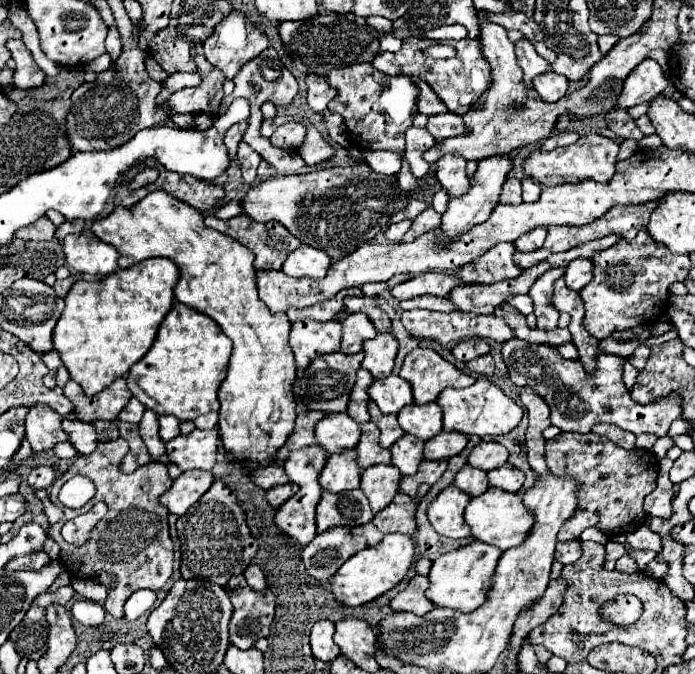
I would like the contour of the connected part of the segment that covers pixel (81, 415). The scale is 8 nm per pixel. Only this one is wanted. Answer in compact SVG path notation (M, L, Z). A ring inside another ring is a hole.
M124 377L116 379L108 389L96 393L94 397L84 395L80 385L70 379L66 383L66 387L64 387L64 395L74 405L74 413L70 417L86 421L86 423L92 423L96 419L114 421L118 417L118 413L124 409L124 405L132 397L130 389L126 387L126 379Z

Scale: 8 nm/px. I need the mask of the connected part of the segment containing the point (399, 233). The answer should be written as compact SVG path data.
M404 219L404 221L400 221L400 223L392 223L392 225L386 229L386 237L388 237L390 241L394 241L394 243L400 243L402 237L406 235L406 231L410 229L410 225L412 225L412 221L408 221L408 219Z

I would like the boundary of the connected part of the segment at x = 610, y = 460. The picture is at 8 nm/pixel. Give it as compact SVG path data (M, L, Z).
M560 433L546 443L546 461L554 475L570 475L578 481L580 505L574 517L560 529L558 541L578 539L588 527L596 527L606 535L616 535L620 531L630 533L644 525L646 513L642 509L642 501L652 493L652 483L656 481L656 459L650 451L628 451L596 433Z

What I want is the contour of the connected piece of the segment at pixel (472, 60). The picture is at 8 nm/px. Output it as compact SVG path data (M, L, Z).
M408 37L408 39L402 39L402 49L398 53L380 51L372 59L372 65L386 75L410 75L426 81L452 113L464 115L478 101L478 97L488 89L490 67L488 67L488 61L482 57L482 53L476 51L474 39L462 39L452 43L458 49L458 55L454 59L432 59L432 57L424 57L422 49L434 45L434 41L424 37Z

